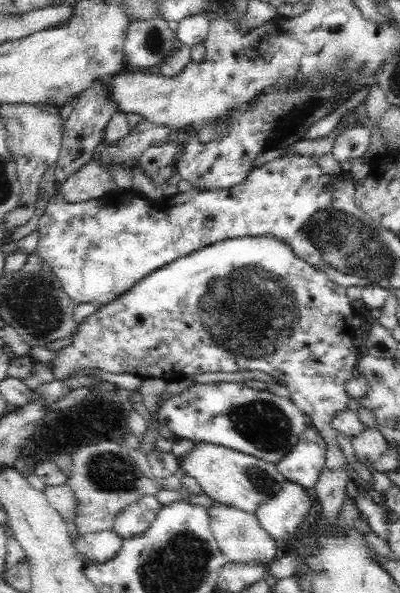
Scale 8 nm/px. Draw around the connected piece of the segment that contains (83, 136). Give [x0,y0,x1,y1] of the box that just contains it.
[54,80,115,182]

